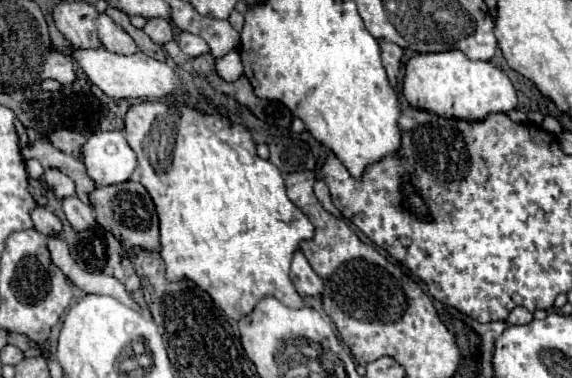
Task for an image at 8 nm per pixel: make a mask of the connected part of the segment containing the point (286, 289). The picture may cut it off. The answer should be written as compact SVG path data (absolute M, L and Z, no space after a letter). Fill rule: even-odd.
M182 100L142 102L128 110L124 122L126 140L138 160L132 180L140 182L156 204L160 220L160 256L166 264L166 278L170 282L192 280L232 320L248 316L264 296L274 296L288 308L302 308L304 300L290 282L290 262L300 242L314 238L314 226L286 196L280 170L254 154L256 146L250 132L222 118L220 112L204 116L188 108ZM236 142L238 148L248 150L248 164L234 152L232 146ZM148 148L156 148L152 156L148 156Z

